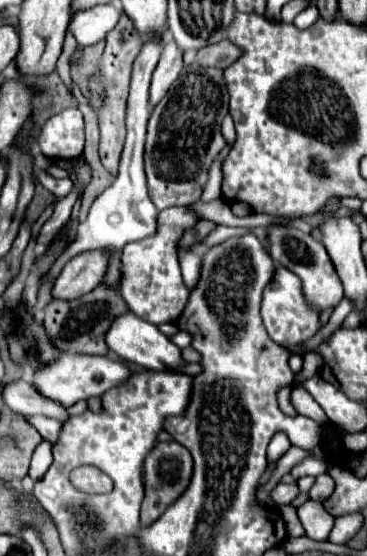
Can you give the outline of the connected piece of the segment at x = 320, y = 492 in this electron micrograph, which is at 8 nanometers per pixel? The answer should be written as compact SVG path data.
M325 476L325 480L315 480L315 484L313 484L311 492L309 492L311 500L325 500L325 498L329 498L333 494L333 486L335 484L333 484L331 476Z

